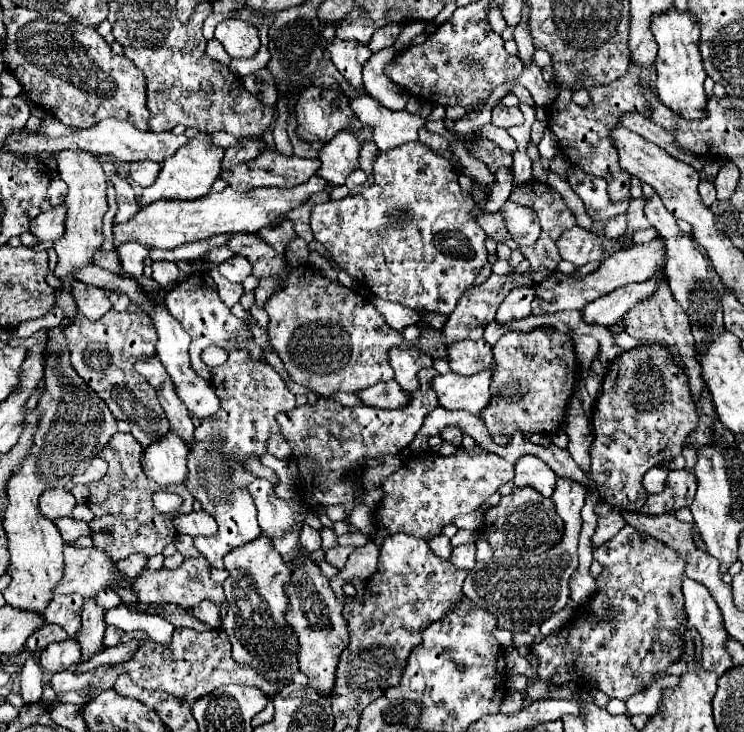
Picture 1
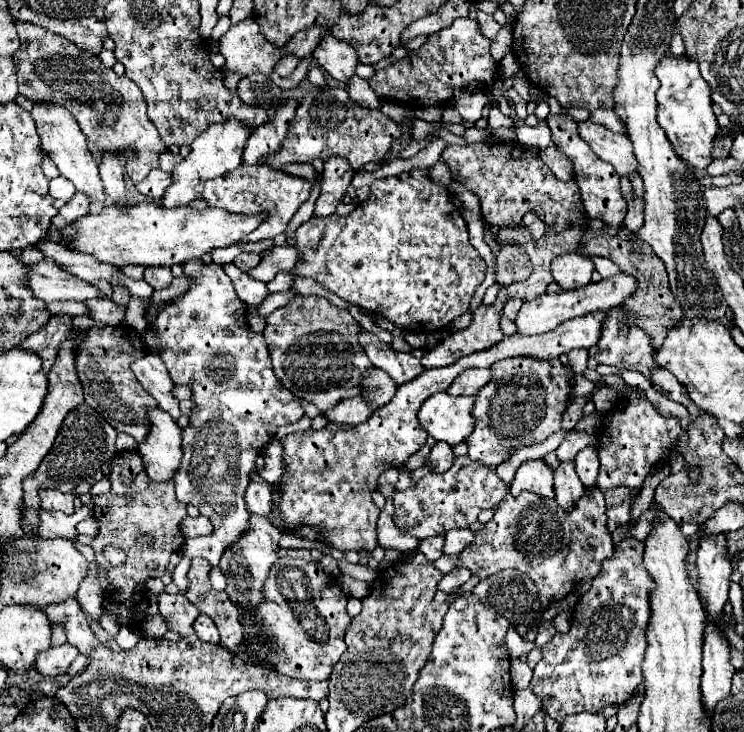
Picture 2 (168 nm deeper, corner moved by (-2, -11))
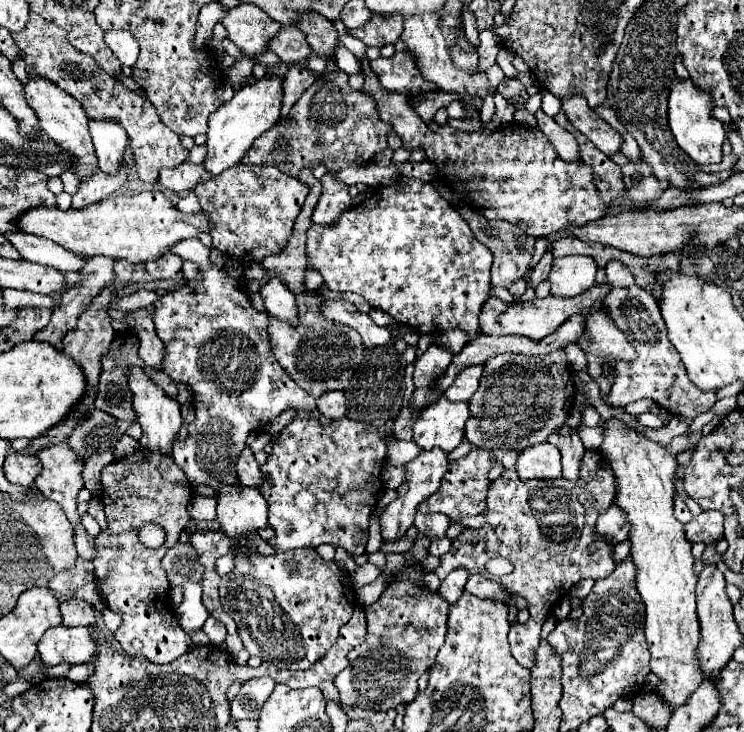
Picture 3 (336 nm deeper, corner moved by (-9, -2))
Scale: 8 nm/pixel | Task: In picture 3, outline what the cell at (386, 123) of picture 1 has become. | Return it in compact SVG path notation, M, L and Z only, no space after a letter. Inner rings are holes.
M343 45L335 47L335 55L337 55L337 65L343 73L347 73L347 75L361 75L363 73L361 61L349 49L345 49Z

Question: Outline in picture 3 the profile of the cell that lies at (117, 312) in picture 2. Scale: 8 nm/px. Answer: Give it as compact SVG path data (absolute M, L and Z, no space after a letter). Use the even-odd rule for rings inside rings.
M141 289L141 291L135 291L127 297L121 297L117 301L117 309L121 309L123 313L131 313L131 311L137 311L137 309L143 309L151 303L155 303L159 297L155 291L147 291L147 289Z

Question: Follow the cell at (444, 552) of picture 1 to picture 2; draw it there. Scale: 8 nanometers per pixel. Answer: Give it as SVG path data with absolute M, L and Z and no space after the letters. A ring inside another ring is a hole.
M434 536L434 538L420 540L418 550L420 550L428 560L432 560L432 562L434 562L434 560L438 560L440 556L444 556L442 546L444 546L444 536Z

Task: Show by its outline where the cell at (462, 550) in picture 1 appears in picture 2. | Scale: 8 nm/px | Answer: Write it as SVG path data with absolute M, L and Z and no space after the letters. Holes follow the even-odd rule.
M456 568L452 572L448 572L446 576L442 576L438 590L442 590L444 594L452 594L454 590L458 590L466 580L470 578L470 572L466 568Z

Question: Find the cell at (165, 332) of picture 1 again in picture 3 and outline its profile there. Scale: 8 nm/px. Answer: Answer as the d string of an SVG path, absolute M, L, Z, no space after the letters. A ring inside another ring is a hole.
M21 231L3 233L3 235L27 261L49 265L59 271L81 271L87 263L87 257L73 255L73 251L67 251L59 243L53 243L45 237L37 237L37 235L29 235L29 233L21 233Z

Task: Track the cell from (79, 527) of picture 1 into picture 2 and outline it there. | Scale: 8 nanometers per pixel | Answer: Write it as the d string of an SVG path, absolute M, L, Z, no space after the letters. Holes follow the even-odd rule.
M88 506L76 510L72 516L66 516L62 512L46 512L46 510L38 510L38 524L36 524L36 530L38 530L38 536L42 538L76 538L78 532L76 532L76 524L86 519L92 514L92 510Z

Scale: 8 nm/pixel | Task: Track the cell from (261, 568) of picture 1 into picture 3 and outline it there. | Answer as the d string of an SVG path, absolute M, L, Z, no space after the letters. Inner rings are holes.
M241 485L233 487L233 491L225 491L225 495L217 499L217 519L221 531L235 541L233 553L243 553L245 557L257 553L251 535L269 525L267 503L259 495L259 489Z

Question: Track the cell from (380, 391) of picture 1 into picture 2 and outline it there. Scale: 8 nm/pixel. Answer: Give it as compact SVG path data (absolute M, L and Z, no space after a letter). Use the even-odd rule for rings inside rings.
M352 396L352 398L340 400L334 408L326 410L324 416L326 416L328 422L334 422L334 424L356 426L360 422L366 422L372 412L374 410L364 402L362 396Z

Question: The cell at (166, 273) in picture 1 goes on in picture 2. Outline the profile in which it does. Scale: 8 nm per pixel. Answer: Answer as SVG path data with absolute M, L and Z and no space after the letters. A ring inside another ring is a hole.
M146 268L144 280L154 288L154 290L164 290L172 282L172 272L170 268Z

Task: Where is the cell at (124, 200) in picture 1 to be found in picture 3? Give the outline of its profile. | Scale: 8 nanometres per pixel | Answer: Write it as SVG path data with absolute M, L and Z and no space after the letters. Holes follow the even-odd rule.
M91 121L89 131L93 137L95 153L99 159L99 169L105 173L117 173L123 163L123 155L127 149L127 133L117 123L107 121Z

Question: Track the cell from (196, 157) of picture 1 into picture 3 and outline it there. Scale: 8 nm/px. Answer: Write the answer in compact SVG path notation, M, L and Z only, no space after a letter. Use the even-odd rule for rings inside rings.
M265 75L261 81L241 87L231 101L223 103L213 115L209 115L209 131L207 131L207 143L205 143L207 155L201 165L213 177L237 165L243 159L243 155L249 151L253 141L277 123L279 109L281 109L281 81L277 77Z

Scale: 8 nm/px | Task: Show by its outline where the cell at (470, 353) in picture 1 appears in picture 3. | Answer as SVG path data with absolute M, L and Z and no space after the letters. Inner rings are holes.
M467 367L465 371L461 371L461 375L457 375L453 385L443 395L449 401L469 401L479 387L481 373L483 373L483 367Z

